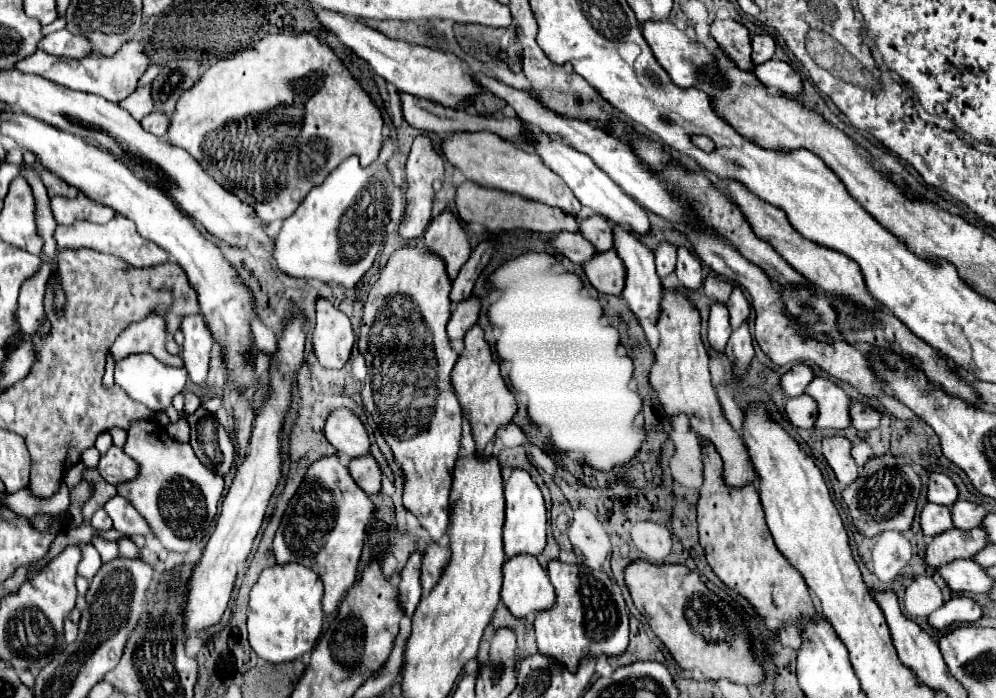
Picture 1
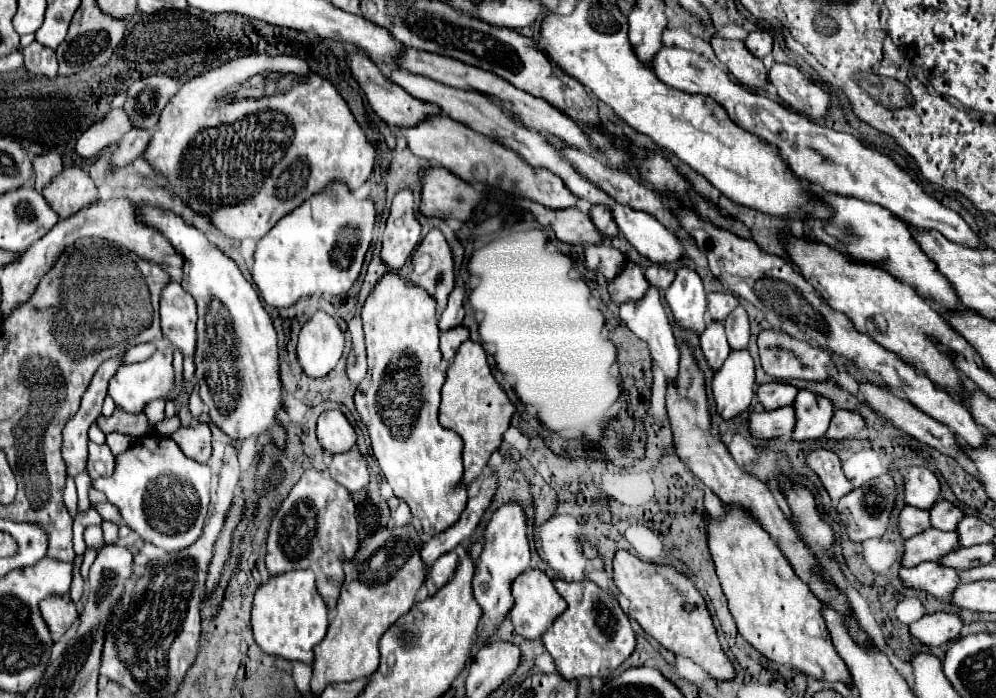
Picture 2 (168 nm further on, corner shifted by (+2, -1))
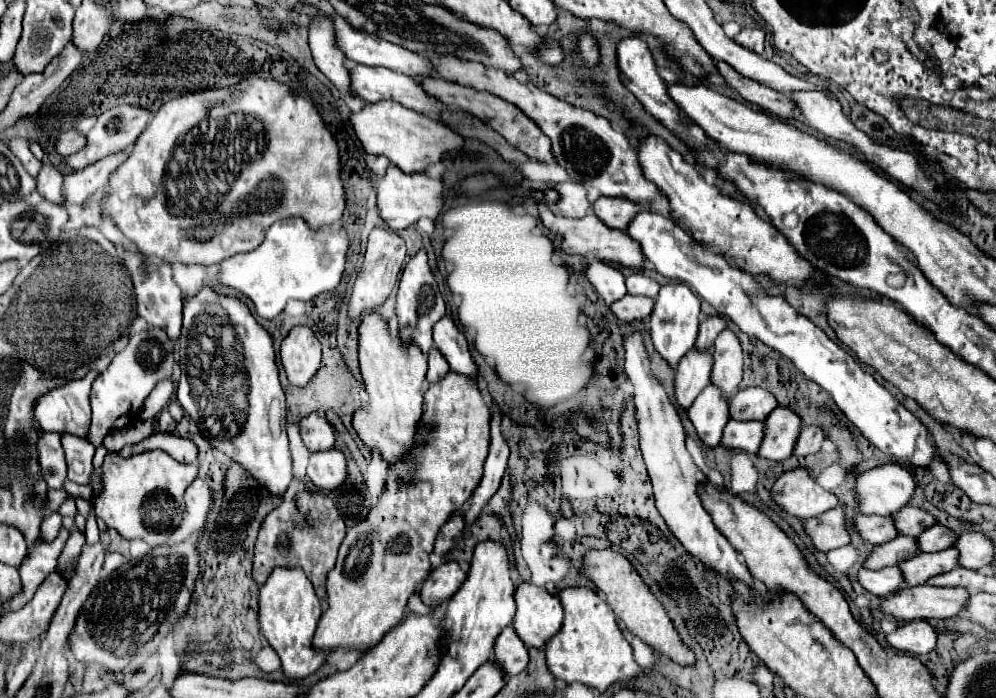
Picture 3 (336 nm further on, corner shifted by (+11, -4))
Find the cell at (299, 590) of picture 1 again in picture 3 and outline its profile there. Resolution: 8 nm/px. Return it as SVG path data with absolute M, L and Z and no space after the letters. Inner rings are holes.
M275 568L259 590L259 628L273 650L279 654L283 672L291 680L301 680L315 674L331 654L313 648L313 634L321 612L321 600L301 568Z

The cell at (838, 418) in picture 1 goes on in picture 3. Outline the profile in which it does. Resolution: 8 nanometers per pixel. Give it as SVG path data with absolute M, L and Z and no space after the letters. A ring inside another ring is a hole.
M775 408L765 418L765 436L761 448L757 450L759 458L783 462L793 454L793 446L801 432L801 418L789 408Z

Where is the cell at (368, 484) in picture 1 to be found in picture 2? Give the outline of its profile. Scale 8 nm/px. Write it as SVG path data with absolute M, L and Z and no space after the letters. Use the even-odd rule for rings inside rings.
M352 451L334 455L330 465L330 475L336 483L344 485L350 493L358 493L366 489L370 483L366 463L360 461L360 453L352 453Z

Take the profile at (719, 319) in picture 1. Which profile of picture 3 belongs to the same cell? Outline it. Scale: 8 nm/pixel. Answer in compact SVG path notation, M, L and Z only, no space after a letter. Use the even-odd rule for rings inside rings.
M691 350L679 364L675 372L675 402L679 408L687 410L701 390L709 384L713 356L709 350Z

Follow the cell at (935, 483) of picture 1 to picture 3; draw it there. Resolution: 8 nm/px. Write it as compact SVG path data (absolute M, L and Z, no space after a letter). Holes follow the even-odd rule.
M885 464L857 474L855 480L857 512L863 516L891 516L903 508L913 496L913 476L897 466Z

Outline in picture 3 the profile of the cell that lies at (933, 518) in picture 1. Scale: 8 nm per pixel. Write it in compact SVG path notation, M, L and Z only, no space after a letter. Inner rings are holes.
M855 516L853 526L865 544L883 544L897 536L891 516Z

